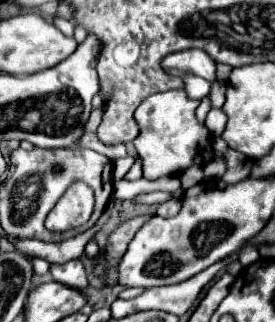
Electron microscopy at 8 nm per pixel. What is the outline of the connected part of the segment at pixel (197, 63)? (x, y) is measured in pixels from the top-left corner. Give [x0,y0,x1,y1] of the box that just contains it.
[161,50,215,82]

